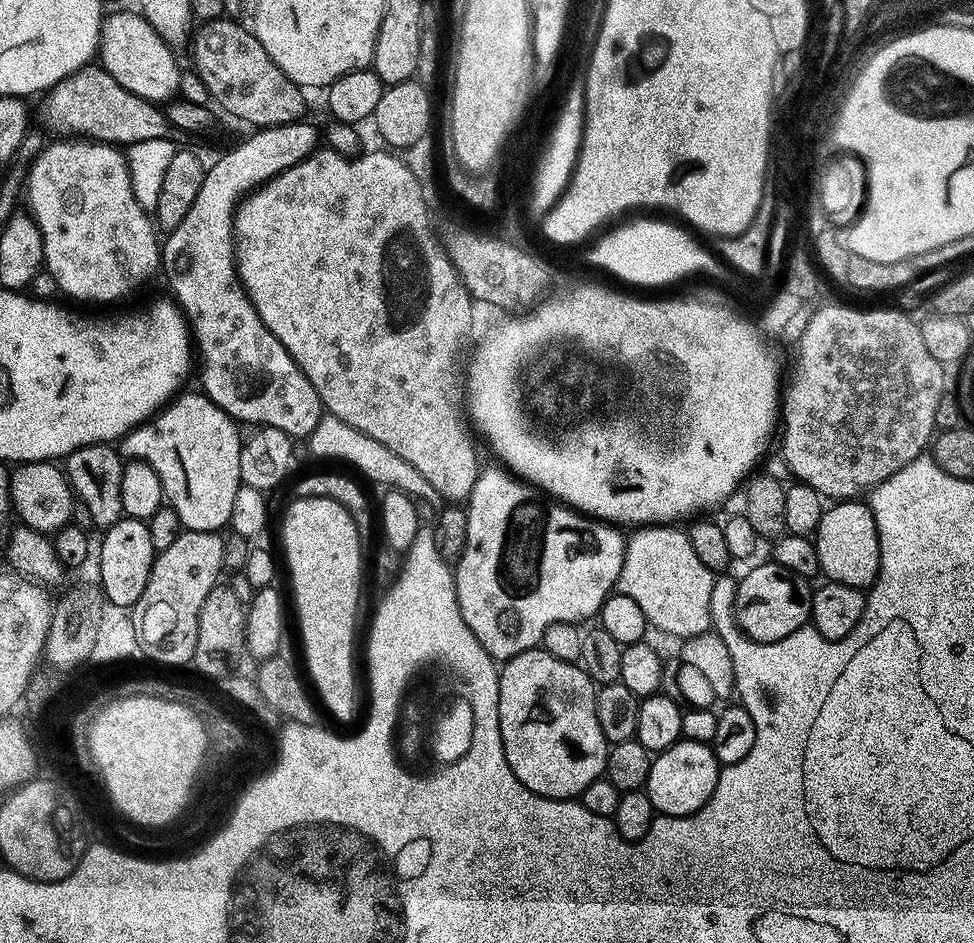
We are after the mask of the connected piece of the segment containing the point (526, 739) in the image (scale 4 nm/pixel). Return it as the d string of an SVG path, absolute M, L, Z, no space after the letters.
M537 646L503 661L498 690L498 718L502 746L510 770L530 790L551 800L570 800L590 786L590 782L601 779L608 767L609 743L598 726L596 713L597 685L579 663L559 660Z

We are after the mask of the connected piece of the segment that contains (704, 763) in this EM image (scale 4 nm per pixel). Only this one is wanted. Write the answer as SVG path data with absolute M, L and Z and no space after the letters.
M681 739L679 742L673 744L672 747L667 748L666 751L659 753L653 759L650 766L646 791L653 809L665 816L692 816L714 794L716 783L720 777L721 767L720 761L712 753L709 745L699 744L693 740Z

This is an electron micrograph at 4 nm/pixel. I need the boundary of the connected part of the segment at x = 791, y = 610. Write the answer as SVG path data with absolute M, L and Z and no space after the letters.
M769 562L752 568L736 585L736 624L758 644L778 642L809 623L812 598L809 581L794 575L781 564Z

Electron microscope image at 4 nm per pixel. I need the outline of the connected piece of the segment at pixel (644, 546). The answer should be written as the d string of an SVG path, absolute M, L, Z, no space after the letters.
M667 525L635 529L625 543L616 588L619 595L637 602L651 625L689 639L708 630L710 594L715 581L714 574L698 559L687 533L678 529Z

